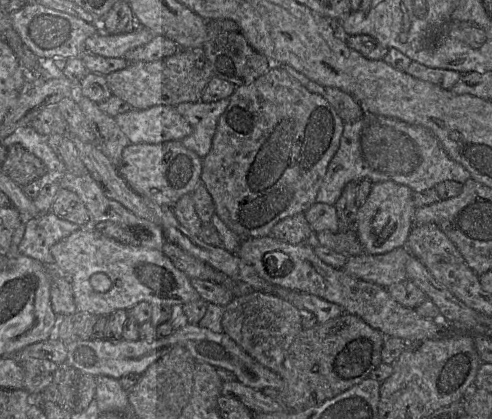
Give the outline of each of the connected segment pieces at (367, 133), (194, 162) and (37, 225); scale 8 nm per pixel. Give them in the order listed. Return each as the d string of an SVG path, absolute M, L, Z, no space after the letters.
M364 113L359 120L344 123L339 148L327 167L316 202L334 205L345 185L353 181L368 180L371 184L391 181L418 193L433 189L441 182L463 184L468 179L471 179L470 173L447 155L429 129L386 116Z
M181 141L158 144L129 143L122 151L118 172L129 187L147 201L172 208L184 194L191 194L200 182L202 158L187 149Z
M51 211L40 213L26 222L25 235L18 251L45 266L55 267L50 248L79 228L77 224L60 219Z

